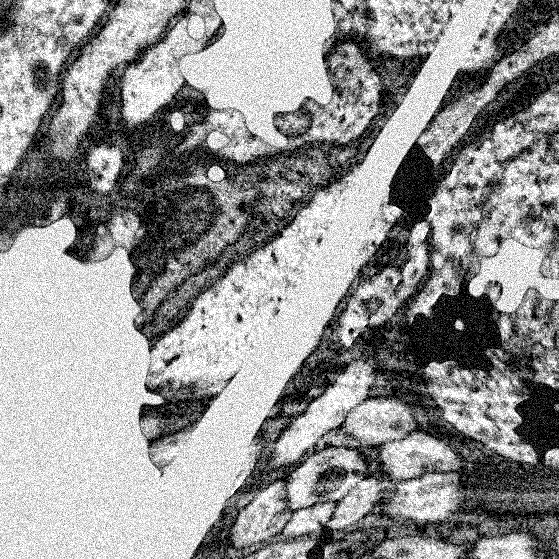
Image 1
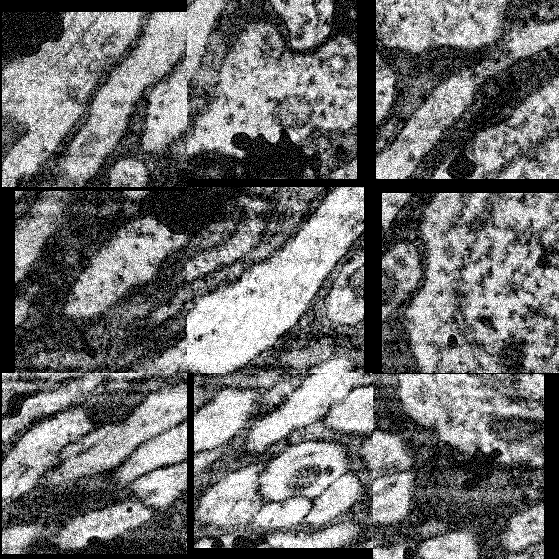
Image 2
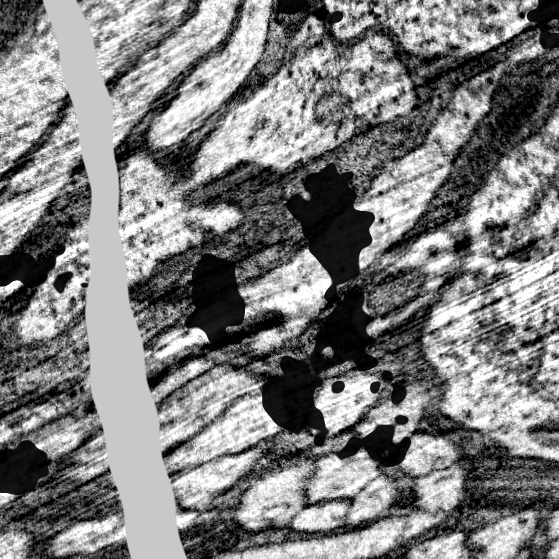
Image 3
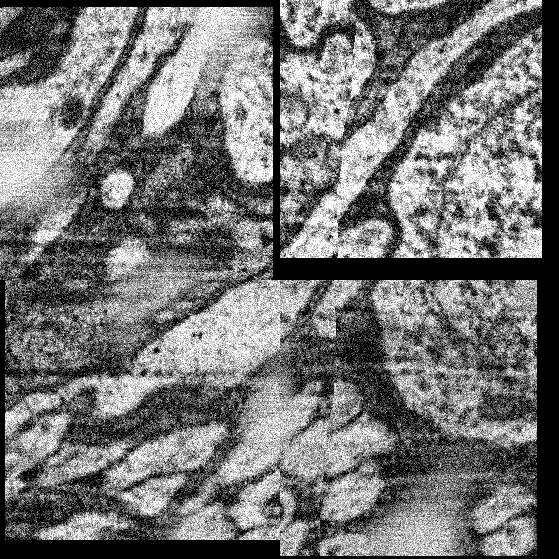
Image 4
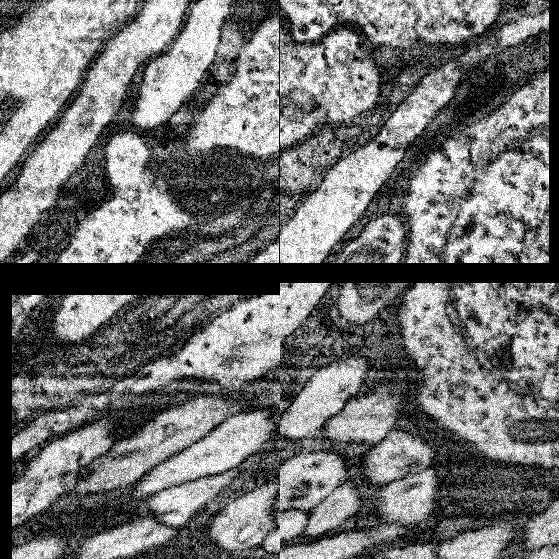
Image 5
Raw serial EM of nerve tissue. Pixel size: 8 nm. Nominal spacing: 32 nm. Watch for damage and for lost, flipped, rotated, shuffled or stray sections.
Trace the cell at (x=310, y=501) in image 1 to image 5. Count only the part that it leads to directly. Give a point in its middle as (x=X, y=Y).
(x=301, y=483)

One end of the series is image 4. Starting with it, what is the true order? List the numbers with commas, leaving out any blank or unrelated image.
4, 1, 2, 5, 3

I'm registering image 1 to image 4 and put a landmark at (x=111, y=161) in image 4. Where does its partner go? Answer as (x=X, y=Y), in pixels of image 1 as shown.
(x=95, y=136)

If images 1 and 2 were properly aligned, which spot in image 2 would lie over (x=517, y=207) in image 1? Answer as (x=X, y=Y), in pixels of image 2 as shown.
(x=507, y=234)

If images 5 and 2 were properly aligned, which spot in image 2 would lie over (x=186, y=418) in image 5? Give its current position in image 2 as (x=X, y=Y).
(x=175, y=398)

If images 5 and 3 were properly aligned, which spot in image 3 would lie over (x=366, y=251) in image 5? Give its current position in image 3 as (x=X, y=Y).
(x=399, y=281)

